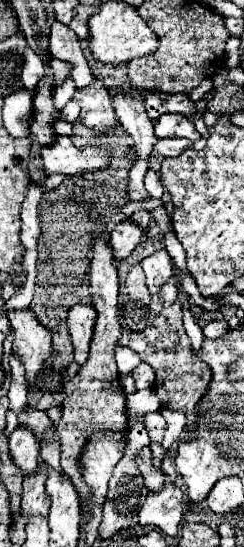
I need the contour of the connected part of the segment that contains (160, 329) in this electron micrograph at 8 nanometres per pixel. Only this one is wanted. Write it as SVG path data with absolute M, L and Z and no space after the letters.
M168 279L160 293L152 297L150 301L150 317L148 325L142 331L132 331L128 347L140 355L142 361L146 361L156 371L156 393L160 397L162 409L182 411L188 419L186 431L192 431L196 425L196 405L208 391L208 383L212 377L210 367L196 357L196 353L190 347L190 339L182 327L182 305L178 299L178 279Z

